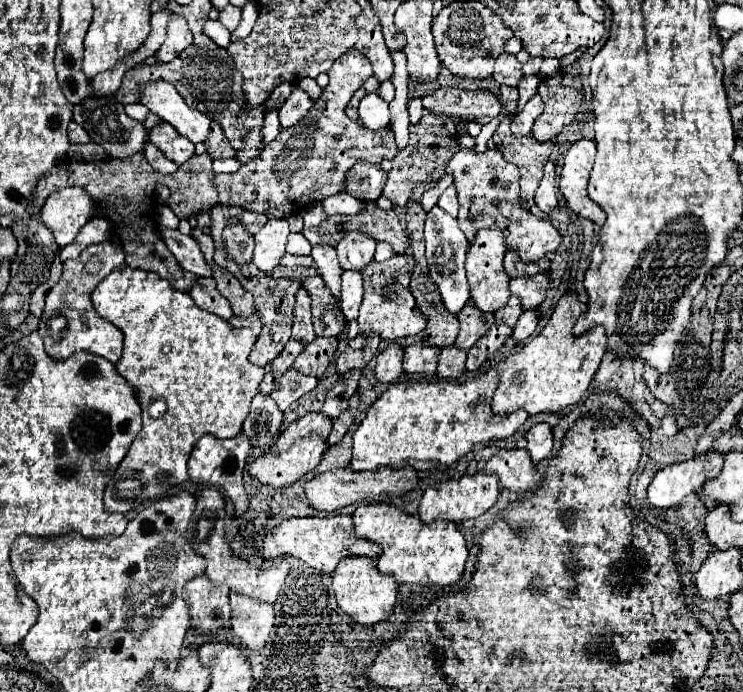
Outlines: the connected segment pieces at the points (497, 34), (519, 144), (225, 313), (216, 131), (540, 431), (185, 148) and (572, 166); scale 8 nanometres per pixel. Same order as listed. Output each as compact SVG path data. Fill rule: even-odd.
M455 1L441 9L431 27L441 63L457 77L487 79L495 59L503 53L503 45L513 37L513 31L503 25L501 17L479 1Z
M507 121L499 123L493 139L497 143L497 149L503 153L503 157L521 169L521 203L527 209L531 209L531 205L535 203L533 197L535 197L535 189L539 187L543 167L553 151L553 143L551 141L539 143L533 137L515 137L511 135Z
M197 277L197 281L191 287L189 295L195 299L195 303L201 309L219 315L221 319L229 319L233 315L229 301L217 291L213 277Z
M217 121L211 123L211 133L207 137L207 155L211 159L227 159L227 157L235 157L235 149L231 147L231 143L225 139L223 129Z
M537 423L533 425L527 433L527 451L531 455L531 461L537 465L541 459L549 457L553 449L553 435L551 435L551 425L549 423Z
M165 121L155 125L155 129L149 129L149 141L155 143L155 147L159 151L163 151L167 155L167 159L171 159L177 165L183 165L185 161L189 161L193 157L193 151L195 151L195 145L189 139L181 137Z
M581 139L571 145L565 155L565 165L559 179L559 189L571 211L593 221L595 225L603 225L605 213L599 205L595 205L587 195L587 181L595 159L595 143L589 139Z

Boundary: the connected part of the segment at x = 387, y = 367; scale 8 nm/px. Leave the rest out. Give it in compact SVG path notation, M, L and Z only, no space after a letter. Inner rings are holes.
M391 343L385 351L381 351L377 355L377 367L375 367L375 377L389 385L393 381L397 381L403 375L401 369L401 357L403 357L403 347L399 347L397 343Z

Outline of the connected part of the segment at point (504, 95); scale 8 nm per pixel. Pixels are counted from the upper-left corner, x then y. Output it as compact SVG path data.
M503 85L499 91L501 91L499 99L503 103L503 113L505 115L515 115L515 111L517 111L517 89Z

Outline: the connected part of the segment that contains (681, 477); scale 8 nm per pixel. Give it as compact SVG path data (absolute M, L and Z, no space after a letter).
M709 453L689 461L671 463L659 469L647 487L647 499L659 509L677 505L683 497L695 493L707 479L719 475L723 467L723 453Z

